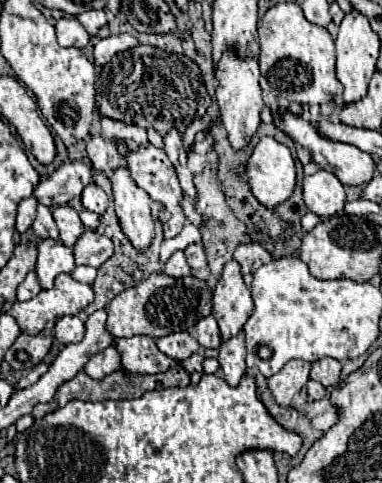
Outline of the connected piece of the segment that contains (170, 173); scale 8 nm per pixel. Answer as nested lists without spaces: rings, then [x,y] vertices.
[[[118,143],[116,149],[118,149],[118,153],[120,153],[122,157],[126,157],[126,161],[128,161],[128,171],[130,171],[134,183],[136,183],[140,189],[144,189],[154,201],[162,203],[162,205],[166,207],[166,211],[170,211],[172,217],[170,217],[170,221],[164,223],[164,237],[166,237],[166,239],[176,237],[176,235],[182,231],[182,221],[186,219],[184,213],[182,213],[182,205],[180,205],[180,201],[184,199],[184,191],[182,191],[182,187],[180,187],[178,173],[176,173],[176,169],[174,169],[174,165],[168,161],[164,149],[154,147],[152,143],[148,143],[148,145],[138,145],[136,151],[130,151],[124,143]]]

